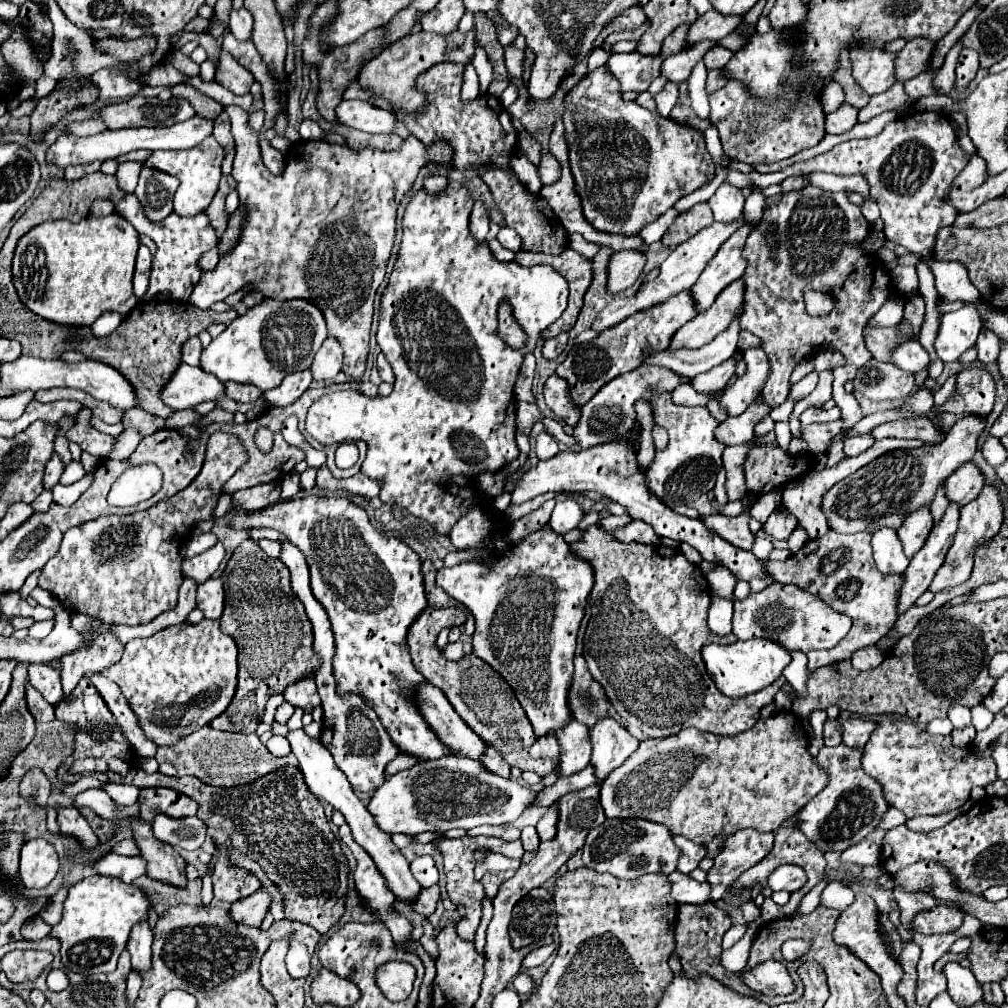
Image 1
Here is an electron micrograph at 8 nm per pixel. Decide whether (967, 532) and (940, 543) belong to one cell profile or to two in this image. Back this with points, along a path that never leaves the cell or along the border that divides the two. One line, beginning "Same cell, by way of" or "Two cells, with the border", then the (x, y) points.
Two cells, with the border (929, 589), (938, 569), (944, 564), (946, 555), (951, 547), (951, 542), (954, 542), (961, 508)

